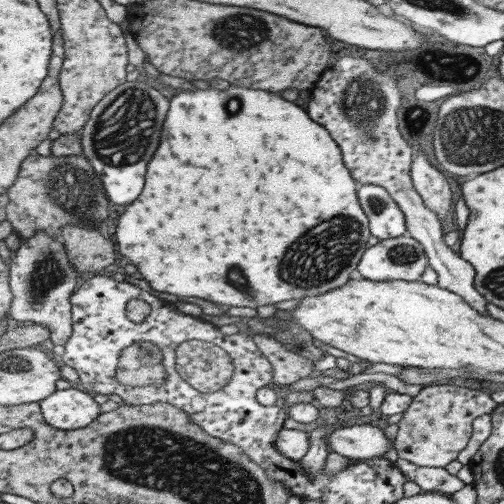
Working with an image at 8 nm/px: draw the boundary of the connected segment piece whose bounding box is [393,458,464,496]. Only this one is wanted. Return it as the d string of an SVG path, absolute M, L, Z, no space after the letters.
M398 458L393 464L407 481L415 483L423 492L439 492L449 496L464 486L459 478L449 474L444 468L417 466L402 458Z

